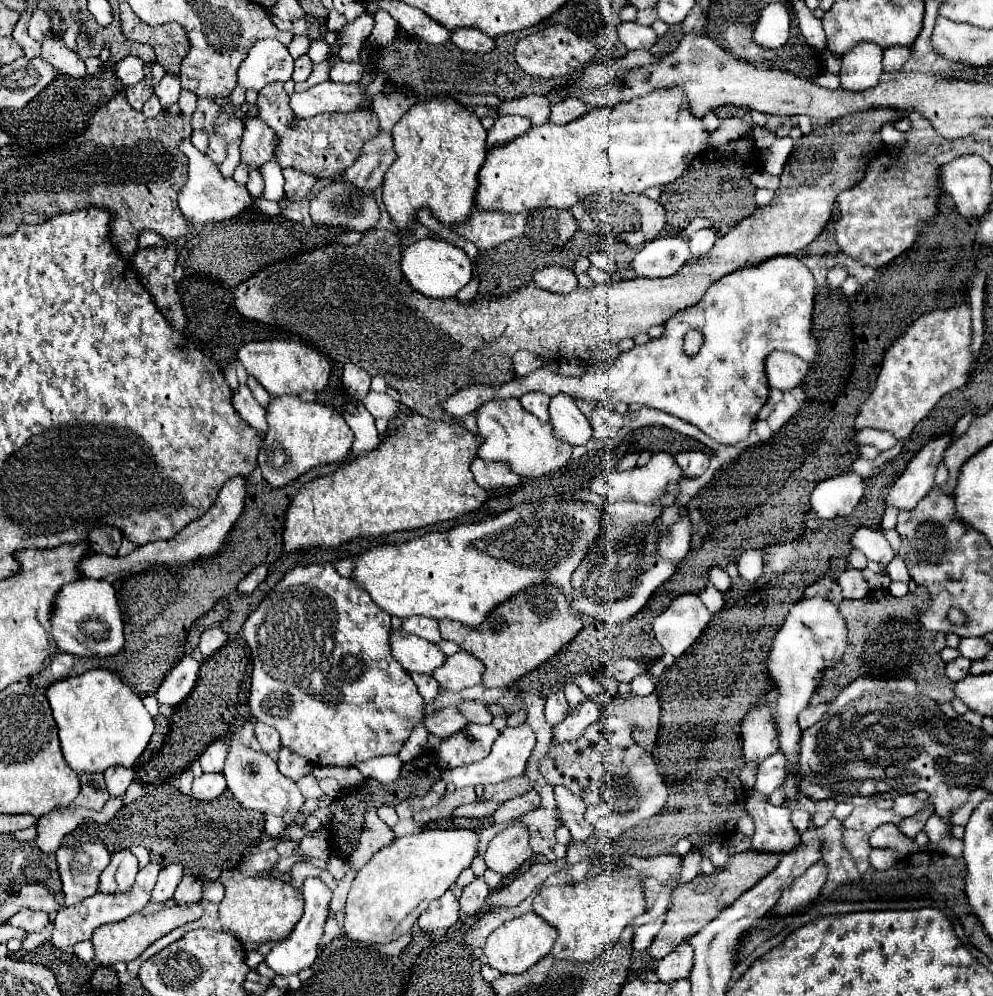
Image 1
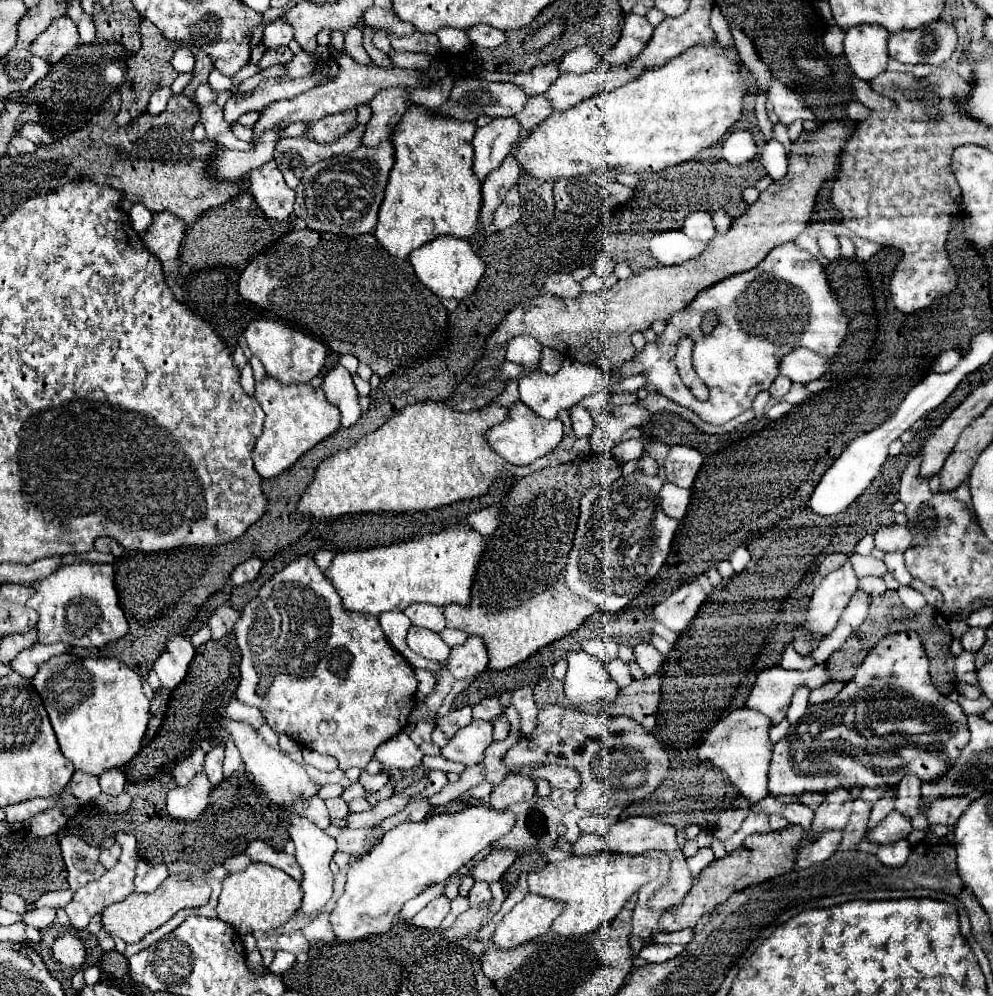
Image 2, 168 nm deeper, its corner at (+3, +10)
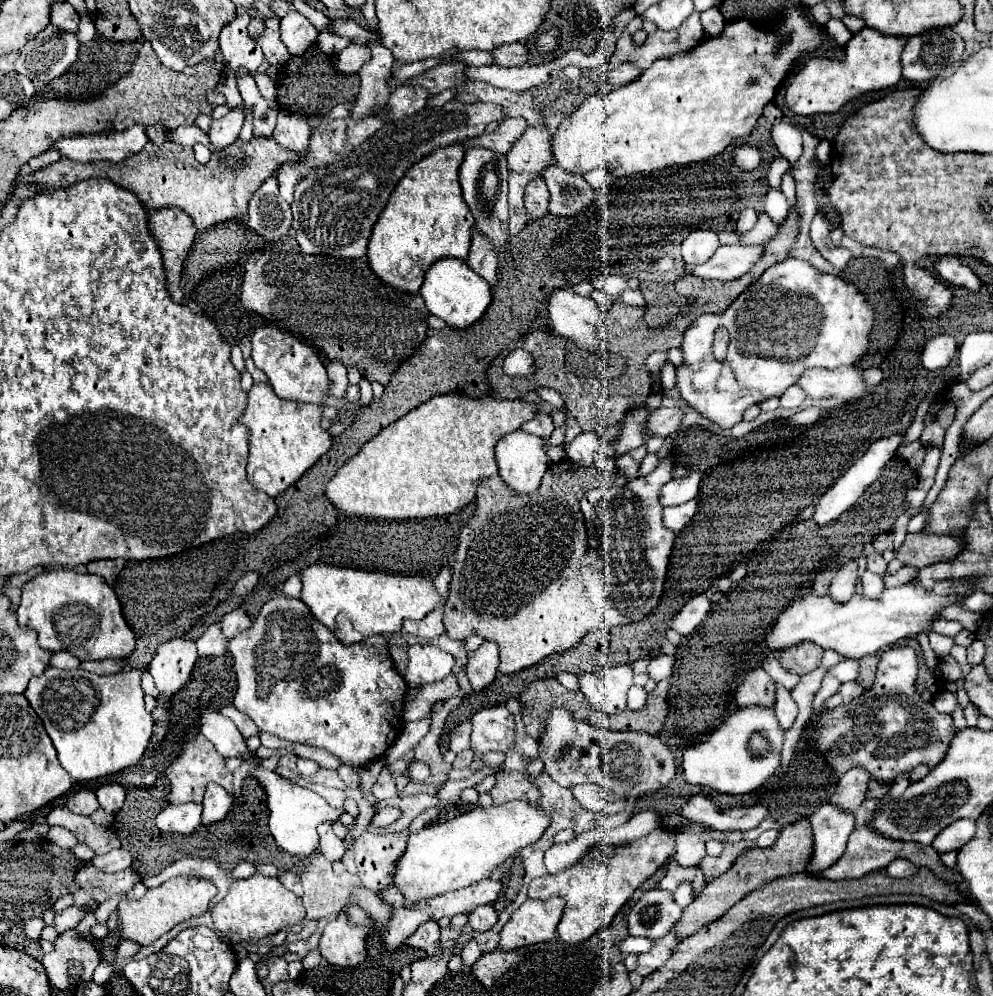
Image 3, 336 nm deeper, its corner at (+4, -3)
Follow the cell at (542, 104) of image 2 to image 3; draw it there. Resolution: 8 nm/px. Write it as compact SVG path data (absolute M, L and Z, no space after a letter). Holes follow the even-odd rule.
M506 118L494 132L482 134L482 136L472 138L472 140L464 140L464 148L480 146L480 148L488 148L492 152L506 154L510 150L510 146L522 136L524 130L526 130L524 118Z

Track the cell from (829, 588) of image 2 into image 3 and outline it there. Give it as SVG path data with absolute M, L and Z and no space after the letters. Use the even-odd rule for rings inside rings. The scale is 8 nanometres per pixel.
M848 560L834 576L832 584L830 584L830 596L836 600L836 602L842 602L844 600L850 600L854 596L854 586L856 586L856 580L858 580L858 564L856 560Z

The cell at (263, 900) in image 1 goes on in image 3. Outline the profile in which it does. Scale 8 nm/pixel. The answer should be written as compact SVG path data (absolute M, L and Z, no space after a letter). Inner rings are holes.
M254 874L246 880L236 880L228 894L212 908L212 920L216 930L226 936L232 944L240 944L246 940L260 940L276 934L282 928L302 924L306 916L302 900L286 890L278 878L270 878L264 874Z

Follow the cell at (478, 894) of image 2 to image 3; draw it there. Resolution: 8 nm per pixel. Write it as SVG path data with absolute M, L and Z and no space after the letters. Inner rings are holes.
M480 906L470 914L468 924L472 926L472 930L476 932L488 932L494 928L494 924L498 922L498 914L492 906Z

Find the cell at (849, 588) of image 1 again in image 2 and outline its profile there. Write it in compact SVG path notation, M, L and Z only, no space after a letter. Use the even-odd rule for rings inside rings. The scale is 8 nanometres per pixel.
M851 555L849 557L853 571L857 577L865 577L865 575L883 575L887 571L885 563L875 559L875 557L863 557L863 555Z

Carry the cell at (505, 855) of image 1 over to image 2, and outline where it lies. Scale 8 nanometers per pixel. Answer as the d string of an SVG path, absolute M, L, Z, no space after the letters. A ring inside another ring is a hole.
M499 849L489 853L475 869L473 869L473 879L477 881L499 881L499 877L515 863L517 853L509 849Z

